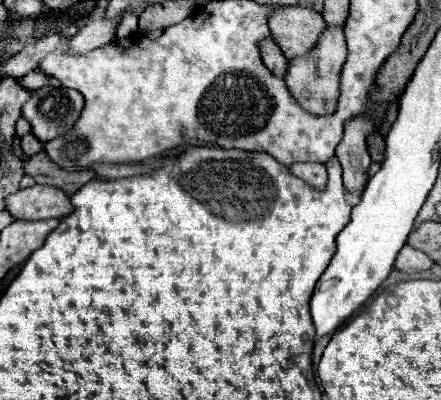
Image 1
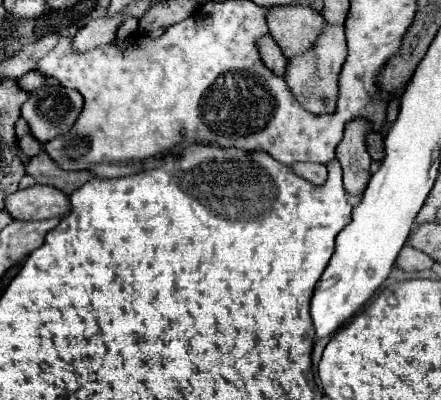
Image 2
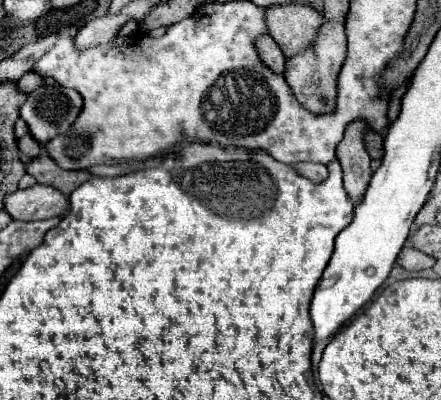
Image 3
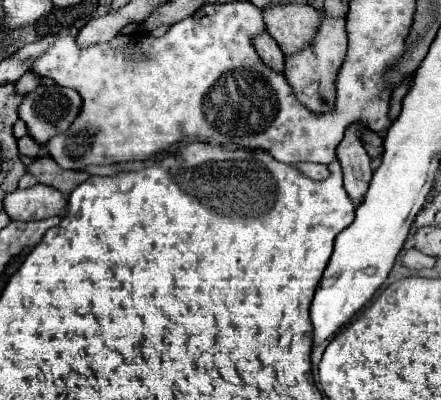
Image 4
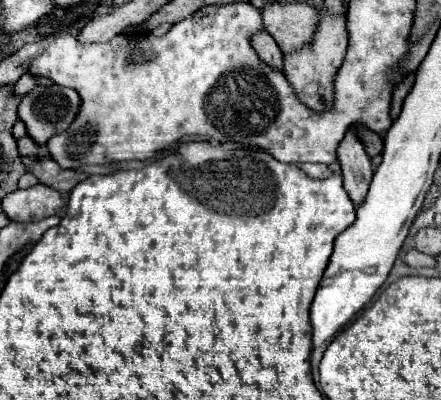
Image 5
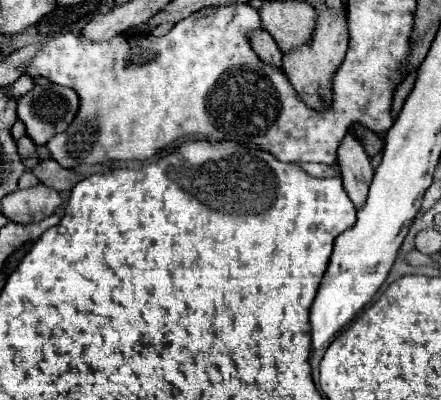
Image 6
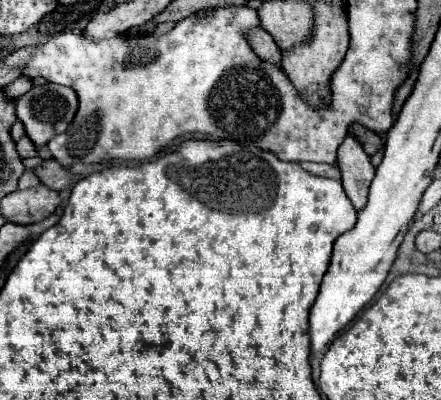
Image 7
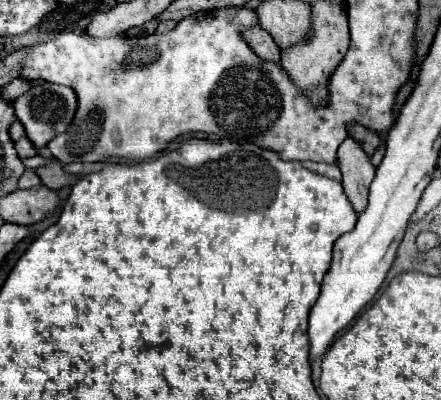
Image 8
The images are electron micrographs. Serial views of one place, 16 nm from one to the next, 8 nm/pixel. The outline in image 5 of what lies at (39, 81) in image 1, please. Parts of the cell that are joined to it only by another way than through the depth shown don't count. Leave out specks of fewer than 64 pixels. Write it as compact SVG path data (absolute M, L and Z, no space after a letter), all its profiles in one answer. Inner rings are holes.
M24 74L16 84L14 84L14 94L18 94L18 96L24 96L24 94L28 94L32 88L36 88L36 84L38 84L38 80L36 80L36 76L32 76L32 74Z

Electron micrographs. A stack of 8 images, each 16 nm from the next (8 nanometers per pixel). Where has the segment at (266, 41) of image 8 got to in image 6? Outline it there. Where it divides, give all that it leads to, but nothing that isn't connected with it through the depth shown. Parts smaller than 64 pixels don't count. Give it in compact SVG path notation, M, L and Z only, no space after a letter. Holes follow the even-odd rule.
M256 30L250 36L250 44L252 44L254 52L260 56L260 60L264 60L266 64L272 64L276 68L282 68L282 52L266 30Z

